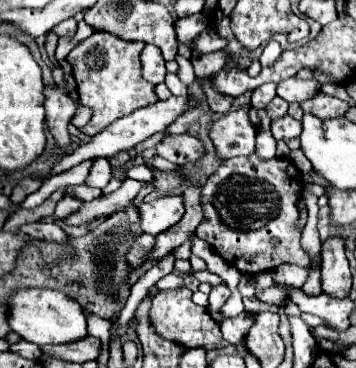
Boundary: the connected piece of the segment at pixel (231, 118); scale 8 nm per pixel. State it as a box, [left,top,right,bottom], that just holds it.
[210,107,256,159]

